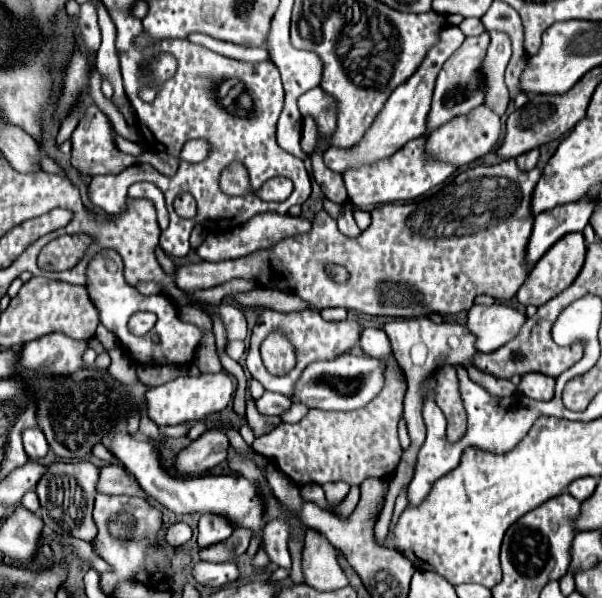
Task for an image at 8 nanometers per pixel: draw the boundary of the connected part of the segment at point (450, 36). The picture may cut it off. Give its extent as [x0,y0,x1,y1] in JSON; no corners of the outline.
[322,26,464,172]

